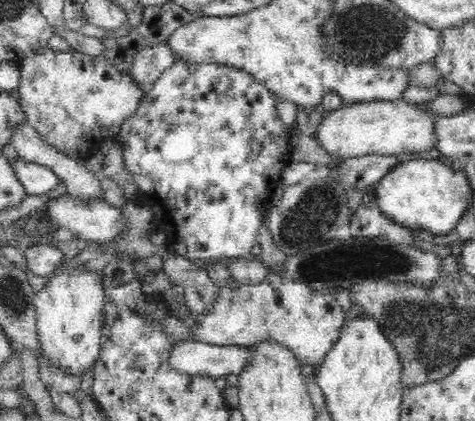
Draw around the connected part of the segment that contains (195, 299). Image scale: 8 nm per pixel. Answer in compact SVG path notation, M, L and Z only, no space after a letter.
M167 253L163 258L162 270L184 289L187 307L198 315L207 313L218 295L218 287L210 281L208 273L201 265L178 255Z

